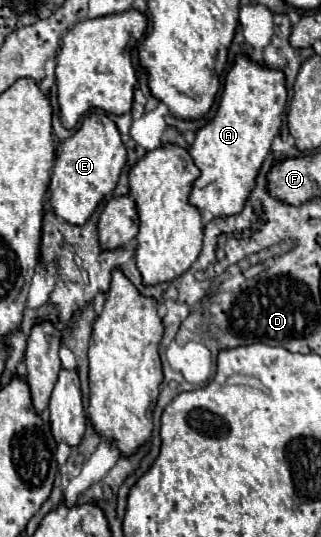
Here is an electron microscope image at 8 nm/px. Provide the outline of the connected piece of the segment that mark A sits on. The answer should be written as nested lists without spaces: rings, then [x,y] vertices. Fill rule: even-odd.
[[[239,54],[225,76],[215,116],[197,130],[195,142],[189,148],[197,168],[201,170],[201,176],[193,182],[189,194],[193,206],[201,212],[207,210],[213,216],[229,216],[243,208],[243,202],[255,186],[255,176],[271,150],[271,142],[281,128],[285,104],[285,74]]]

